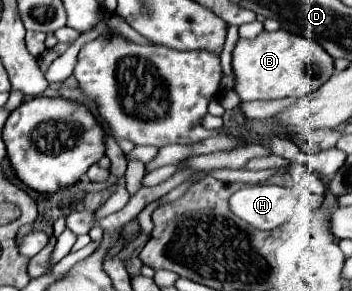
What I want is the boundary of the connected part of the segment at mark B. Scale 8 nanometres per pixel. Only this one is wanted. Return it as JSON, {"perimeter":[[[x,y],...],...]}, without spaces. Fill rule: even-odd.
{"perimeter":[[[262,31],[256,39],[238,39],[232,53],[232,69],[236,75],[234,91],[242,101],[304,97],[326,83],[334,73],[334,59],[312,39],[286,31]]]}

